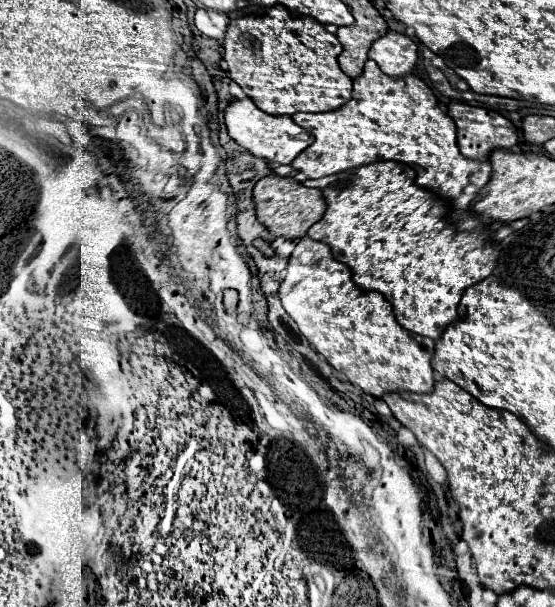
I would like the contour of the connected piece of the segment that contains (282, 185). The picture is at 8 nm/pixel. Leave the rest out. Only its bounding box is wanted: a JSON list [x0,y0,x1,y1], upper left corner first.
[254,173,326,241]

